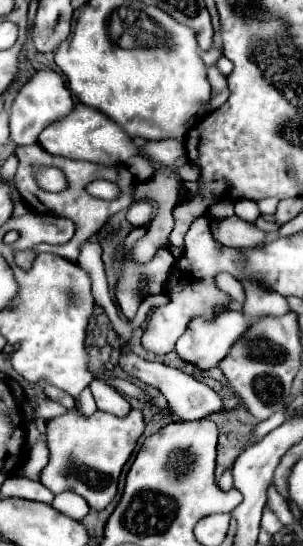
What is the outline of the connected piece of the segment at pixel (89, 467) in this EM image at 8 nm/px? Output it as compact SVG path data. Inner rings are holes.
M41 382L41 388L47 398L55 400L69 410L65 416L47 420L47 448L49 448L49 464L43 468L39 482L47 486L53 494L71 490L87 500L93 510L107 508L117 496L119 474L131 452L137 446L145 430L141 410L131 410L127 416L119 418L105 412L95 412L91 416L83 416L77 410L70 410L75 405L74 398L68 393L51 386L49 382Z

